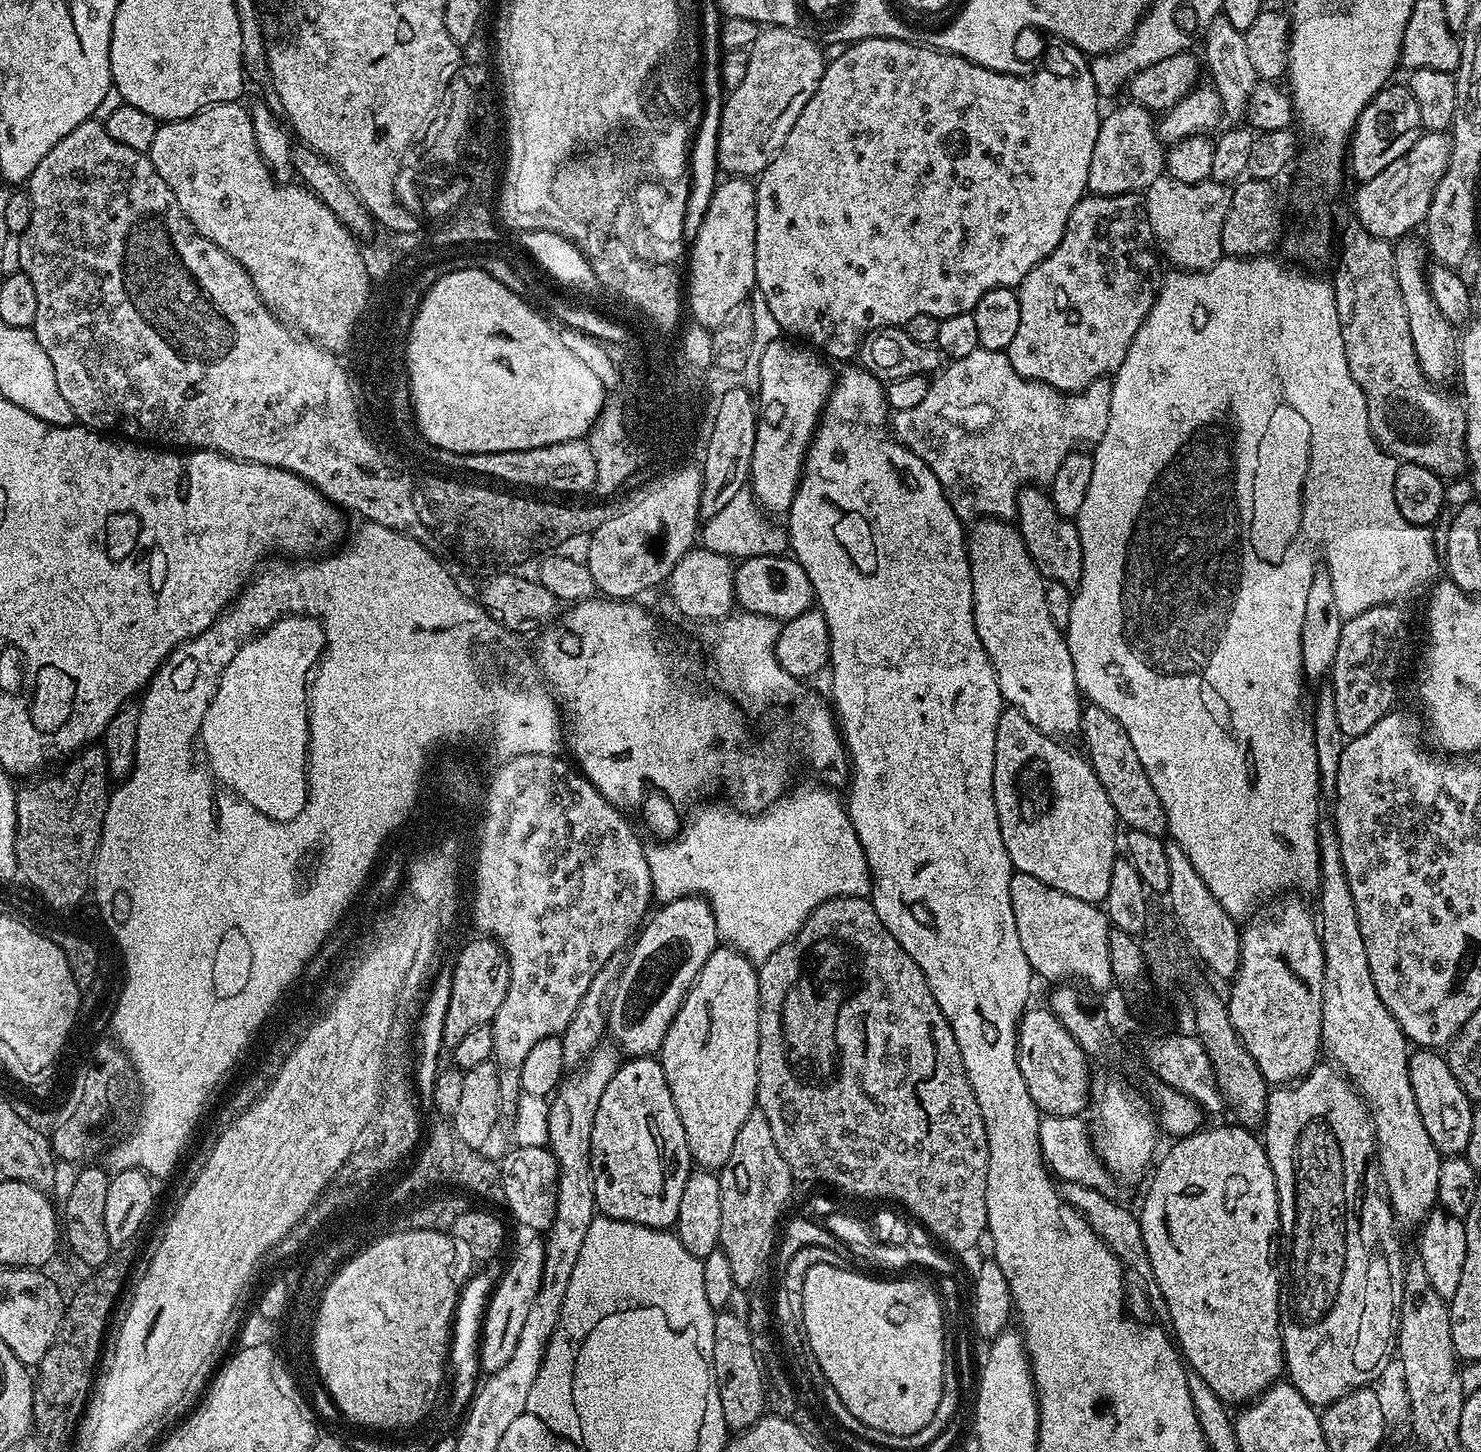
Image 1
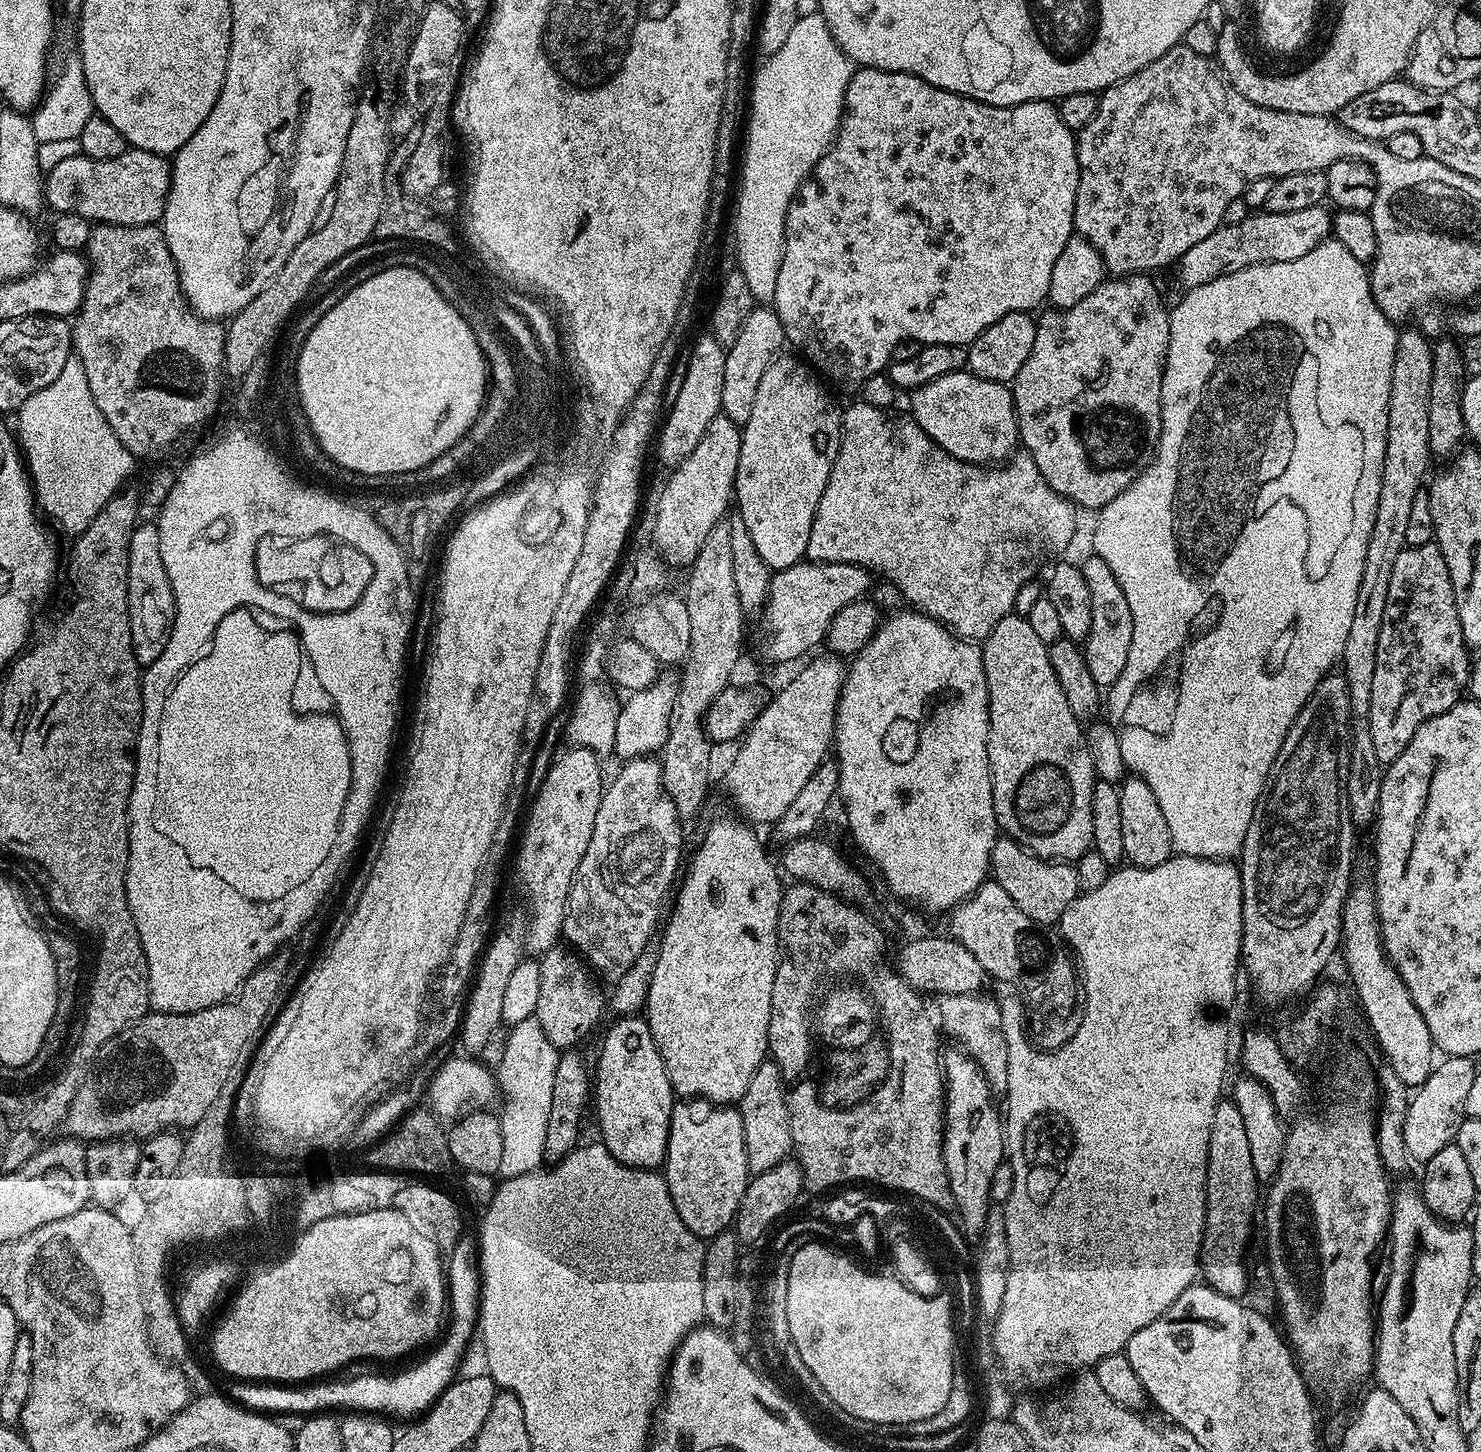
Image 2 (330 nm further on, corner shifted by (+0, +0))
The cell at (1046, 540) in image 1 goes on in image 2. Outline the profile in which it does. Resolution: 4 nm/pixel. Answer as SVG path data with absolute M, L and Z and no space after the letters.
M1088 554L1084 564L1079 565L1080 572L1086 578L1086 586L1090 586L1090 634L1082 641L1086 666L1090 666L1090 675L1102 690L1112 687L1122 675L1126 667L1126 658L1130 658L1130 638L1134 638L1134 622L1130 614L1130 602L1126 602L1126 594L1122 594L1122 586L1118 586L1118 578L1114 578L1110 566L1102 562L1095 554Z

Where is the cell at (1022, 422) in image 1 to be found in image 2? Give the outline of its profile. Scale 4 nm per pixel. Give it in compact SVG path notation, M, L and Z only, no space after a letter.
M855 402L842 412L842 431L840 434L840 449L836 455L834 466L830 470L830 482L826 482L826 490L822 490L822 502L818 502L818 510L814 514L814 526L810 526L810 542L808 543L809 561L817 564L859 564L861 568L875 570L881 568L884 572L896 571L896 584L900 592L909 600L913 609L919 610L925 616L939 620L952 629L962 640L982 642L1002 622L1002 618L1013 615L1016 599L1020 591L1028 584L1028 579L1040 568L1040 563L1047 556L1060 552L1076 536L1076 515L1078 509L1072 501L1058 494L1042 478L1038 466L1027 454L1016 454L999 466L981 466L967 464L942 450L928 437L911 415L891 416L893 413L886 408L870 406L863 402Z

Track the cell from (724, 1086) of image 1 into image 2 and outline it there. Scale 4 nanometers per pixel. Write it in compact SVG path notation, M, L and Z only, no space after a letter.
M735 815L732 816L720 816L709 824L692 862L689 866L687 863L686 872L688 868L688 874L685 878L683 875L682 883L679 885L681 888L680 894L676 898L676 909L673 910L668 925L666 925L666 920L662 928L662 935L659 937L659 940L661 939L660 953L655 953L654 956L646 1005L646 1019L650 1026L650 1034L658 1046L658 1054L662 1054L662 1062L666 1066L666 1074L670 1078L673 1093L680 1098L708 1100L711 1104L721 1106L732 1106L740 1101L742 1094L746 1094L746 1086L750 1086L750 1078L754 1078L754 1070L758 1070L758 1066L769 1055L768 1031L770 1030L772 995L774 994L774 978L778 959L776 931L778 930L778 914L782 895L781 873L778 868L778 873L776 873L776 868L772 865L772 860L768 857L763 842L756 837L757 829L751 823L743 822Z

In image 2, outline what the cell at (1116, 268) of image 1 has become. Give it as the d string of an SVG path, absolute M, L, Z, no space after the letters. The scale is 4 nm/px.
M1120 274L1115 278L1105 279L1082 302L1073 308L1048 310L1044 317L1039 317L1034 334L1034 350L1030 350L1030 358L1022 362L1022 370L1010 381L1012 401L1016 407L1016 430L1023 451L1032 457L1038 466L1042 478L1058 494L1072 501L1077 509L1105 508L1122 490L1126 490L1140 477L1141 472L1148 467L1160 447L1160 427L1162 426L1162 374L1166 366L1166 354L1170 346L1170 308L1164 305L1160 292L1156 289L1153 277L1148 274Z

